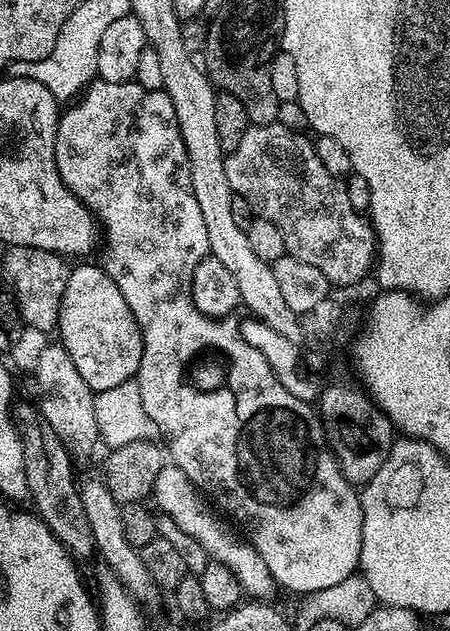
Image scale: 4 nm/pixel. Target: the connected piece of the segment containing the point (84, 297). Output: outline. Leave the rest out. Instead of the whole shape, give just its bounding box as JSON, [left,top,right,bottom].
[59,264,142,394]

